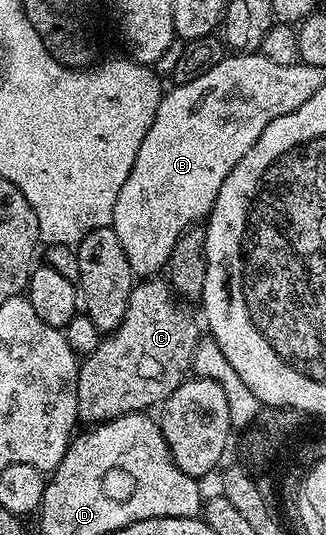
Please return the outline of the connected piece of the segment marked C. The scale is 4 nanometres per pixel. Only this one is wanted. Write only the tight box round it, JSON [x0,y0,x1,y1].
[77,277,201,424]

